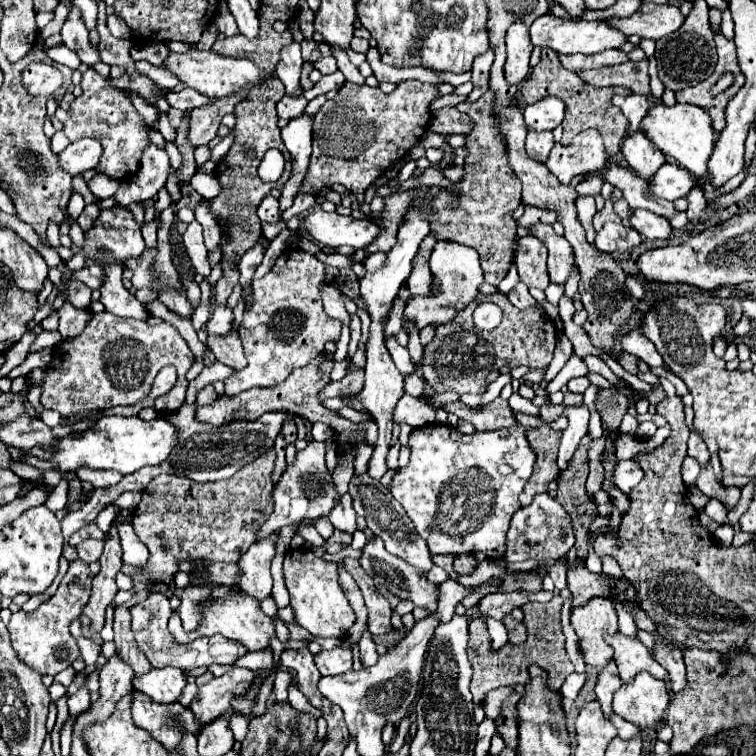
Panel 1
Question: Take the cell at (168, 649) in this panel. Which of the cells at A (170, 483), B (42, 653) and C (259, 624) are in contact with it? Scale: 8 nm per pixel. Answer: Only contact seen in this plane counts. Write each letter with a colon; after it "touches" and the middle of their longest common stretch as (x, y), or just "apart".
A: touches (132, 632)
B: apart
C: touches (202, 635)

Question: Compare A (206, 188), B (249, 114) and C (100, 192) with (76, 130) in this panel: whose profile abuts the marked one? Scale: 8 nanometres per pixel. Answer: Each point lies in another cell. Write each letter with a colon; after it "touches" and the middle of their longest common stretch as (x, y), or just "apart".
A: apart
B: apart
C: touches (109, 176)

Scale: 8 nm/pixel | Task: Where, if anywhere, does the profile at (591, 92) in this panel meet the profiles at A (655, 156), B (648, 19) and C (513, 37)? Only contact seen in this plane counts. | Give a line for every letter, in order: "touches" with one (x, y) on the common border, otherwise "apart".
A: touches (622, 142)
B: apart
C: touches (525, 77)

